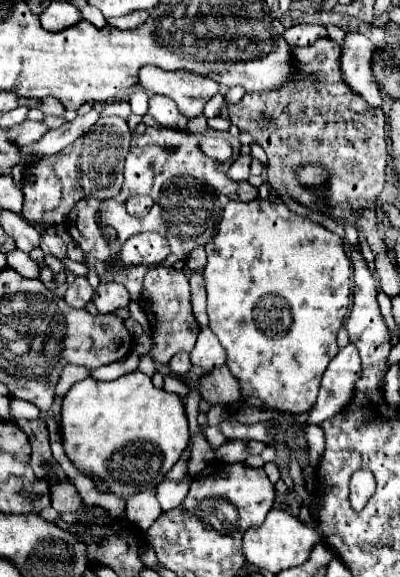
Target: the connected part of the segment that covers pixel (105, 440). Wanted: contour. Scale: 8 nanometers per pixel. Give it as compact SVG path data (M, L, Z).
M136 370L112 382L86 378L62 398L62 448L84 474L98 476L122 500L156 488L188 446L188 422L178 394L164 392Z

